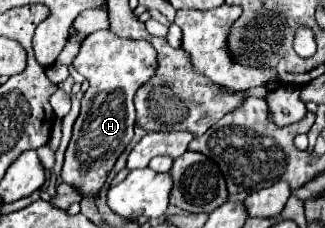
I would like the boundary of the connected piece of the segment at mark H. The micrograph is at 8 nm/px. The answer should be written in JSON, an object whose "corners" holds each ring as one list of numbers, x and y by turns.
{"corners":[[98,30,82,42,72,66,90,82,90,88,82,98,82,112,66,150,62,180,76,188,82,198,96,200,118,156,134,136,134,96,156,74,156,50,148,40,126,40,108,30]]}

